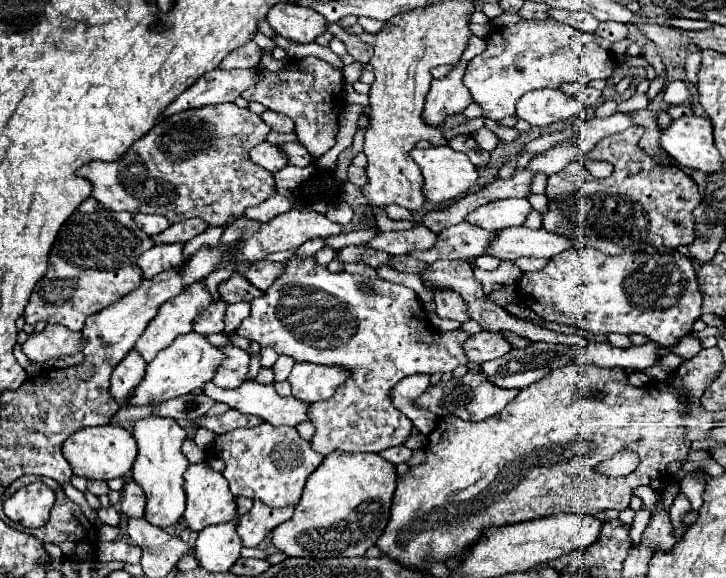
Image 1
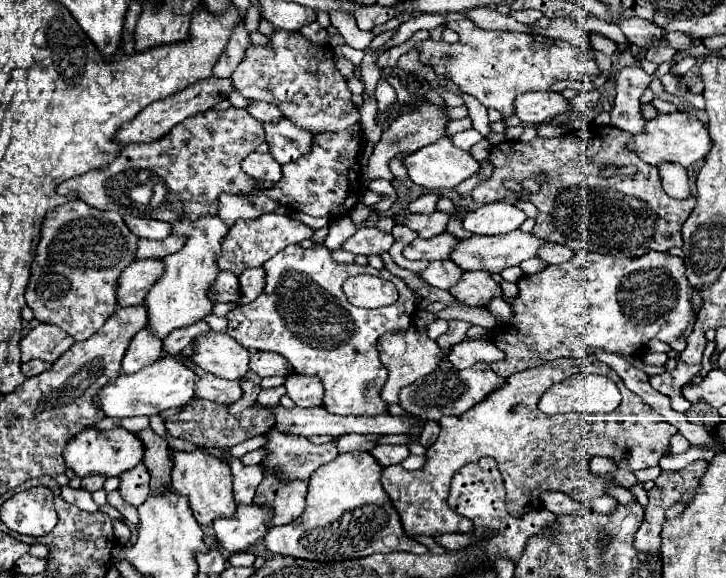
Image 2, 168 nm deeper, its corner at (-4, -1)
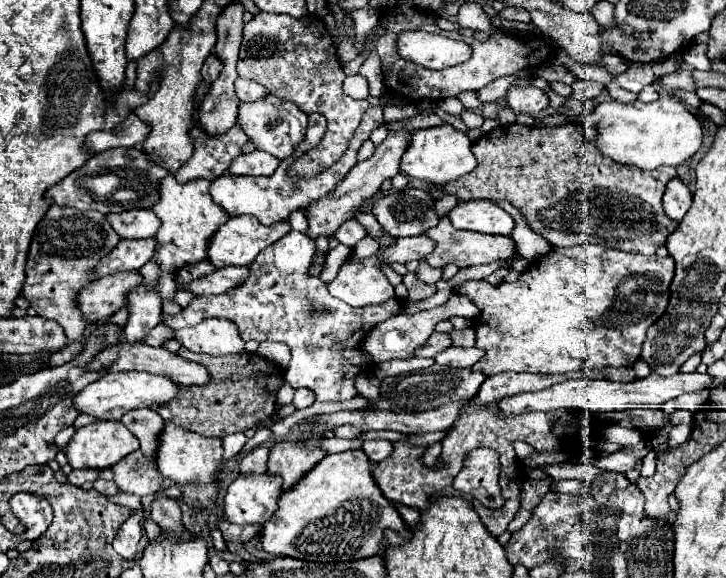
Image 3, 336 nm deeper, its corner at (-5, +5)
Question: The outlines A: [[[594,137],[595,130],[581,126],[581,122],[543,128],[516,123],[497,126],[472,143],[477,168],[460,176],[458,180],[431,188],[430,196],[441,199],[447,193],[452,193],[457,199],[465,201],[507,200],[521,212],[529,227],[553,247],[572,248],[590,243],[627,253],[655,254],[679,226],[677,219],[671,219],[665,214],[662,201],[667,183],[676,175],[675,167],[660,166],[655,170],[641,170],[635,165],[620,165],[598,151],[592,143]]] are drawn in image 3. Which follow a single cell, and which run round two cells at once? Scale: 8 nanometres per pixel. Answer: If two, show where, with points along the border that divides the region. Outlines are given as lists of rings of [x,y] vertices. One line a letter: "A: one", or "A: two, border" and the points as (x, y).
A: one

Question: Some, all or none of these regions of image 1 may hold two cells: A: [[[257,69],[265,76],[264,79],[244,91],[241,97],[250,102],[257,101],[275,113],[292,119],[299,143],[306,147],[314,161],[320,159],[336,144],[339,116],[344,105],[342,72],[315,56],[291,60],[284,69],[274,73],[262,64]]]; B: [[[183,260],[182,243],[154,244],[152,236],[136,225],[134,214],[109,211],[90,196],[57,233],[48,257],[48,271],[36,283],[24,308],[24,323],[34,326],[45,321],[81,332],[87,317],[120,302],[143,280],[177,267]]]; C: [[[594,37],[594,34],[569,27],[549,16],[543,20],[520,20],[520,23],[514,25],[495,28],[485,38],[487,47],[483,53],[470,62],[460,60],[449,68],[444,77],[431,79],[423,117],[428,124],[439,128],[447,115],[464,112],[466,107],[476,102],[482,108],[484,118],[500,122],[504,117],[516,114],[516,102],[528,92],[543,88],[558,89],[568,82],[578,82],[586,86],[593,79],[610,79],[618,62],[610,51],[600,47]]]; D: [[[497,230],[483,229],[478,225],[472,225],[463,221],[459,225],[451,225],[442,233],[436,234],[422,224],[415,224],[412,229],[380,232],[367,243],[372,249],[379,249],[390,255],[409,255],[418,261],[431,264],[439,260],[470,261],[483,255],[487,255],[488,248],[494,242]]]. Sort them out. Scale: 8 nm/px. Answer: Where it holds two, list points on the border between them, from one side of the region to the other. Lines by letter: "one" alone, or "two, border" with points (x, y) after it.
A: one
B: two, border (154, 244), (136, 260), (136, 264), (144, 279)
C: two, border (469, 62), (465, 66), (462, 82), (468, 89), (473, 101)
D: two, border (438, 234), (431, 247), (425, 250), (412, 250), (408, 253)

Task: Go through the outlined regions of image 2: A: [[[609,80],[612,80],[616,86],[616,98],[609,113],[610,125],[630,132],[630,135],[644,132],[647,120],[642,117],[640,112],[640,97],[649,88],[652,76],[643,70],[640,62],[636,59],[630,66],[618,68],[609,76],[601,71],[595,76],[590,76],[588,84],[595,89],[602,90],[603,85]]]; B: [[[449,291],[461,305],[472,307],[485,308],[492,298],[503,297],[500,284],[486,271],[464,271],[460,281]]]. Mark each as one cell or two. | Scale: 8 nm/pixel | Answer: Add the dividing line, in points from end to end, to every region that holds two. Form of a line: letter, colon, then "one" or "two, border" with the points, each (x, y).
A: one
B: one

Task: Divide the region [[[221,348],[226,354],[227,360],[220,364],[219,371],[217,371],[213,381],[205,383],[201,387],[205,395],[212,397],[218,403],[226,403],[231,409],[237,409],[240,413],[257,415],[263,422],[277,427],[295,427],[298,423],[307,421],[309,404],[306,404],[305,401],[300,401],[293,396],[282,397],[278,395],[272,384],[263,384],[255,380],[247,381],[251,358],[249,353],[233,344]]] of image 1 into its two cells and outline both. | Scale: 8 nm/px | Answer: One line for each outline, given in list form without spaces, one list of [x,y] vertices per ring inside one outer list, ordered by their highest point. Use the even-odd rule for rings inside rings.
[[[233,344],[221,348],[226,354],[227,360],[220,364],[219,371],[211,383],[224,389],[236,389],[248,379],[251,356]]]
[[[251,380],[242,383],[242,385],[236,387],[236,389],[224,389],[214,385],[214,383],[208,382],[205,383],[201,389],[205,395],[212,397],[214,401],[226,403],[231,409],[237,409],[240,413],[257,415],[263,422],[269,423],[270,425],[275,425],[277,427],[295,427],[298,423],[300,424],[302,421],[307,421],[309,404],[306,404],[305,401],[300,401],[300,399],[296,399],[296,397],[293,396],[282,397],[278,395],[272,384],[263,384]]]

